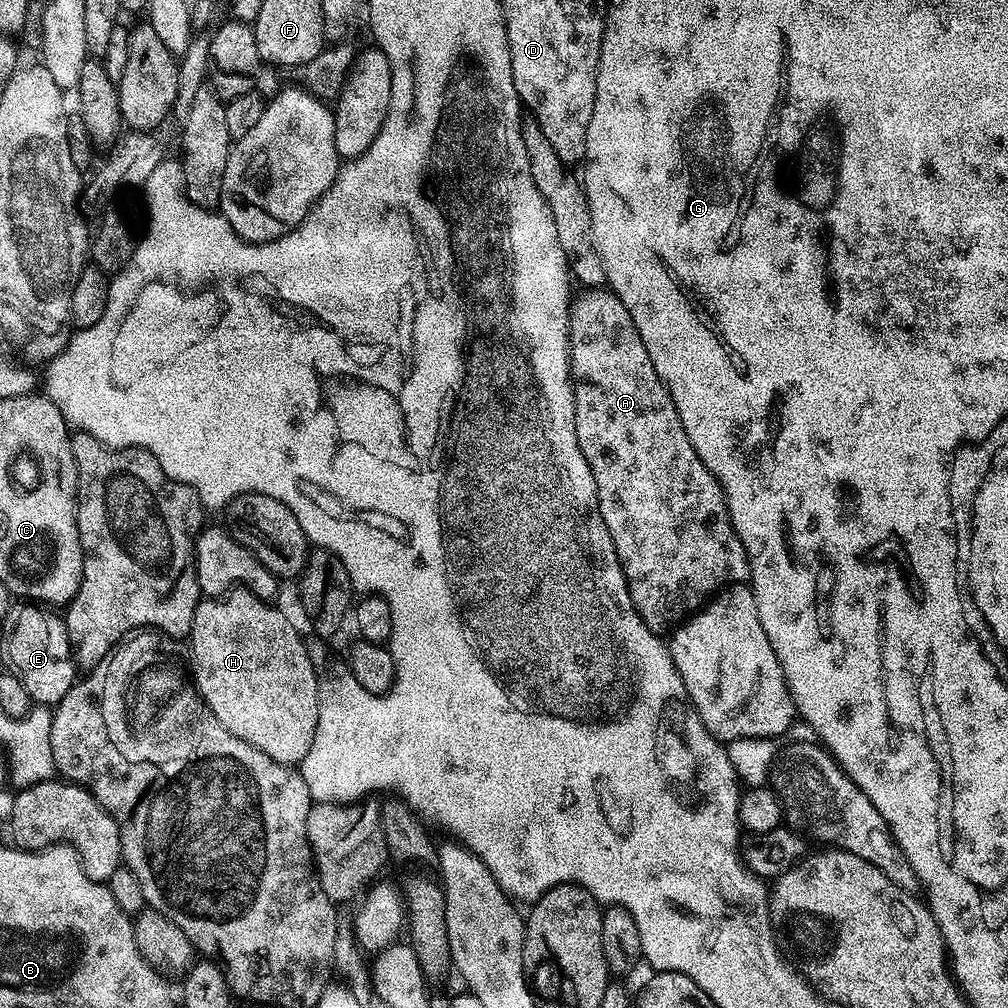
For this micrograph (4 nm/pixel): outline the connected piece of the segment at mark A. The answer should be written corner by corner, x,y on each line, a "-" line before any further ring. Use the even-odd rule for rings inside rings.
584,290
573,299
572,314
570,316
570,330
568,331
568,349
572,358
572,375
578,381
575,385
576,390
576,405
574,406
574,414
576,421
574,422
574,430
578,434
578,446
582,446
582,454
586,454
586,462
590,462
590,470
594,474
594,486
598,490
598,510
602,514
602,522
606,522
606,530
610,530
610,538
614,538
614,550
620,559
622,570
626,574
626,582
630,590
632,601
636,609
650,630
657,634
668,634
680,627
689,616
693,615
711,597
713,594
720,591
721,588
730,584
743,584
749,579
748,574
748,555
742,546
742,542
738,538
738,534
734,530
734,526
730,522
730,514
726,506
726,498
724,491
720,489
720,484
714,478
714,474
710,474
710,470
706,470
706,466
702,466
702,458
698,458
698,454
694,454
694,446
690,446
690,438
686,438
686,429
682,426
682,418
678,418
678,410
674,406
674,402
670,398
670,394
666,390
666,386
658,378
658,370
654,370
654,362
650,362
650,354
646,354
646,346
642,342
642,338
638,334
638,330
634,326
634,318
630,318
630,314
626,310
626,306
622,306
622,302
610,290

